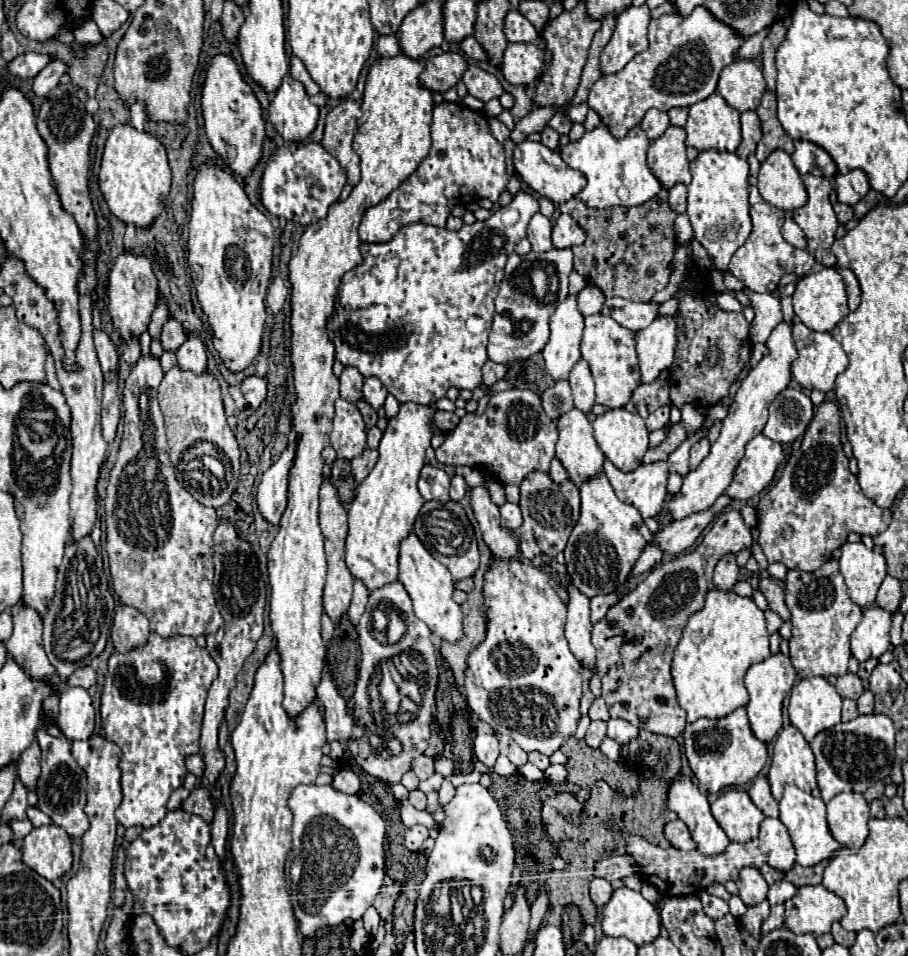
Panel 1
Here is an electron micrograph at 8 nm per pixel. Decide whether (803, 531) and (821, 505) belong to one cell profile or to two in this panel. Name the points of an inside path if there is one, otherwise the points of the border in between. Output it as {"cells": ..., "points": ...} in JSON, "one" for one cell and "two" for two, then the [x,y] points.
{"cells":"one","points":[[809,517]]}

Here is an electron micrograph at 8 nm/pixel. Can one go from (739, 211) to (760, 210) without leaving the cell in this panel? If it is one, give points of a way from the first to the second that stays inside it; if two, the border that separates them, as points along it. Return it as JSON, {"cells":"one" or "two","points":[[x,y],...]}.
{"cells":"two","points":[[730,270],[730,261],[733,258],[733,254],[736,254],[736,251],[745,244],[752,232],[748,199],[750,186]]}

